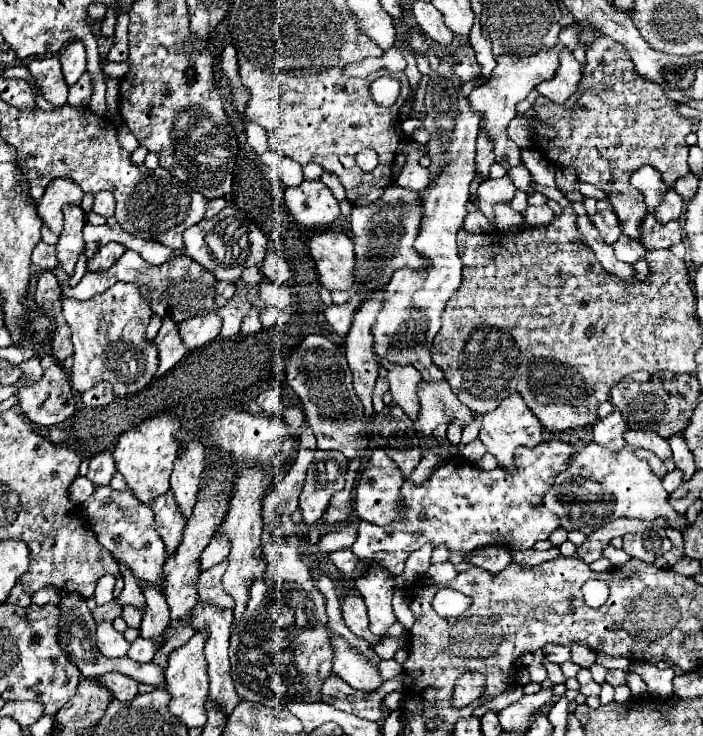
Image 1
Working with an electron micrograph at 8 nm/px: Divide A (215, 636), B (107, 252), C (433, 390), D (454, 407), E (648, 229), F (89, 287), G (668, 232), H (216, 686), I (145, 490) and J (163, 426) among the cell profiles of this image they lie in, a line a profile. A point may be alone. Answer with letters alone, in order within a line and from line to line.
A H
B
C D
E G
F
I J

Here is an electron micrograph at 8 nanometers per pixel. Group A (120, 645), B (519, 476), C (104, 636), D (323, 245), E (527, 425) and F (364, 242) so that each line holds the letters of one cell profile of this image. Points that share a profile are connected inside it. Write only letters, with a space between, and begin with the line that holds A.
A C
B
D
E
F

